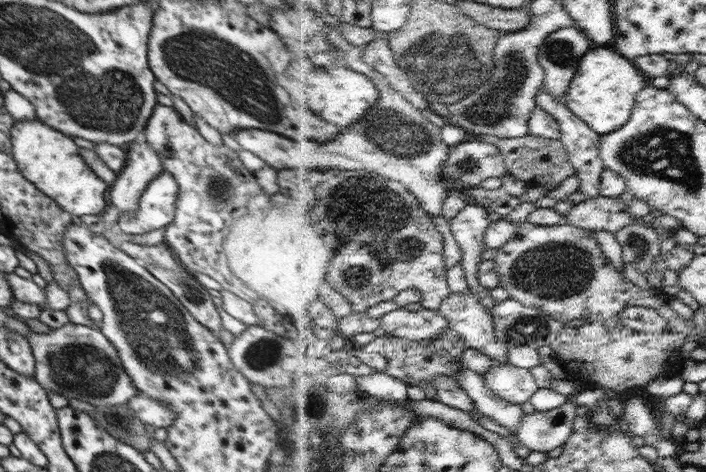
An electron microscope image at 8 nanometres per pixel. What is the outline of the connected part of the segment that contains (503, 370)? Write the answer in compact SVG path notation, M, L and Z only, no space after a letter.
M496 363L484 377L485 383L498 396L516 404L530 402L541 389L530 368L522 368L514 364Z

